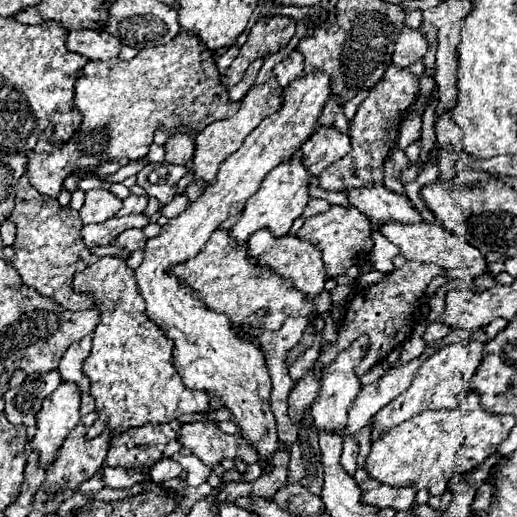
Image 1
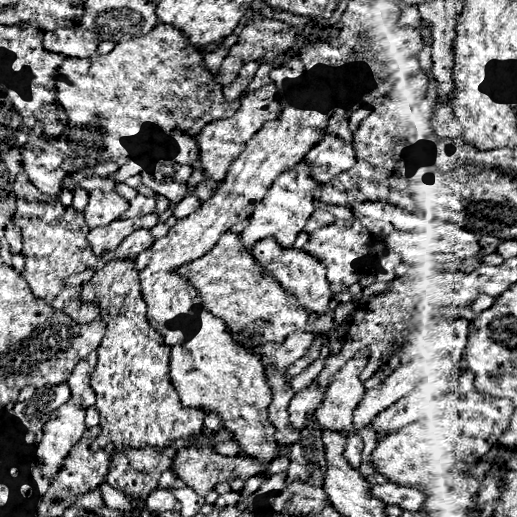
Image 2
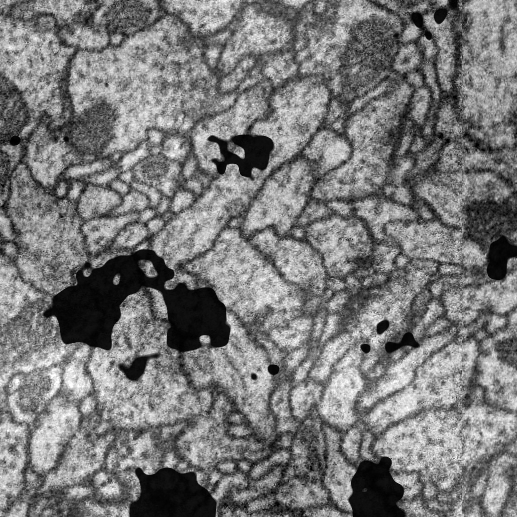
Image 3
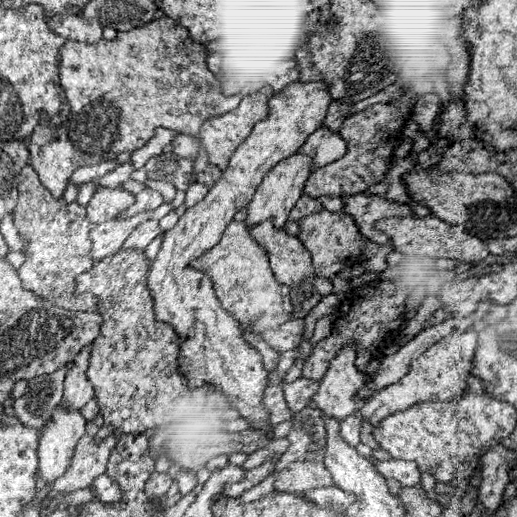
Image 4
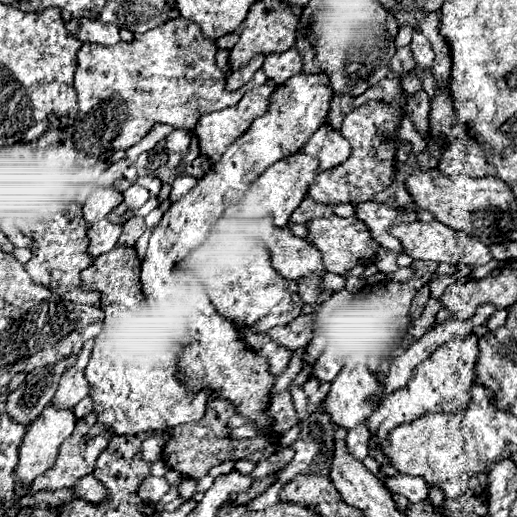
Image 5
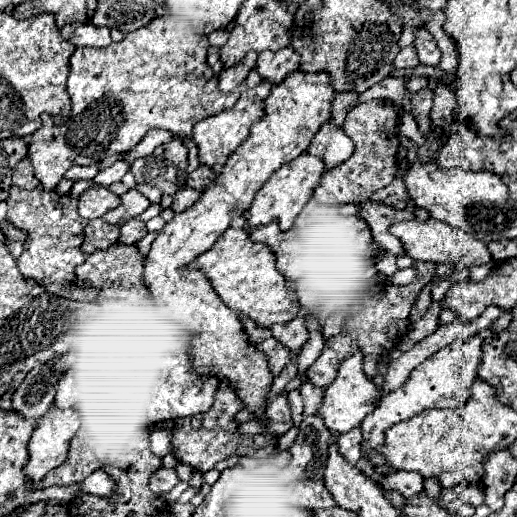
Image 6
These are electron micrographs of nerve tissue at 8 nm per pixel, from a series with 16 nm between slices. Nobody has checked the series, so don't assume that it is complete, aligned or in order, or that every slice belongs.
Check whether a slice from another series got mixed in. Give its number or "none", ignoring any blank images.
none

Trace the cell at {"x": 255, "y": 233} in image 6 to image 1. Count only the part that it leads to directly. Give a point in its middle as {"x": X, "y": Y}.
{"x": 294, "y": 259}

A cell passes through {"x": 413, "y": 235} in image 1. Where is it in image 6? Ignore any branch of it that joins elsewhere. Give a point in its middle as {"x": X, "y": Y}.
{"x": 433, "y": 241}

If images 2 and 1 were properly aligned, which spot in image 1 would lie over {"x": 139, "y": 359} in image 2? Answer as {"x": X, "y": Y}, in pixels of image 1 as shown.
{"x": 139, "y": 347}

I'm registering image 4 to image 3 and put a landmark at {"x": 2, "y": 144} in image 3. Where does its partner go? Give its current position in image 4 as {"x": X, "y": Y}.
{"x": 5, "y": 145}

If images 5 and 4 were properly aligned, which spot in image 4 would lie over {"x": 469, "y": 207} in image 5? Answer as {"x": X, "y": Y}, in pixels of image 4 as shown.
{"x": 466, "y": 201}

